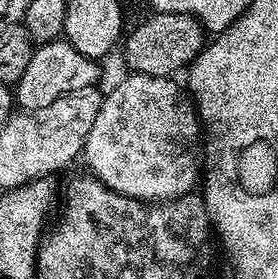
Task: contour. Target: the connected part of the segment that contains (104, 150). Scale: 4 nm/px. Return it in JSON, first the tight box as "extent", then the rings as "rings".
{"extent":[83,73,203,202],"rings":[[[126,73],[126,78],[114,88],[110,94],[106,93],[101,100],[99,116],[95,116],[95,124],[91,124],[91,132],[85,141],[83,151],[83,162],[87,165],[88,173],[94,178],[98,178],[109,190],[119,192],[128,198],[140,198],[142,200],[152,200],[155,202],[167,202],[170,198],[182,198],[184,194],[194,193],[196,184],[199,182],[199,175],[203,170],[203,127],[201,120],[197,116],[196,105],[188,93],[172,77],[160,78],[159,76],[147,76],[146,74]]]}

